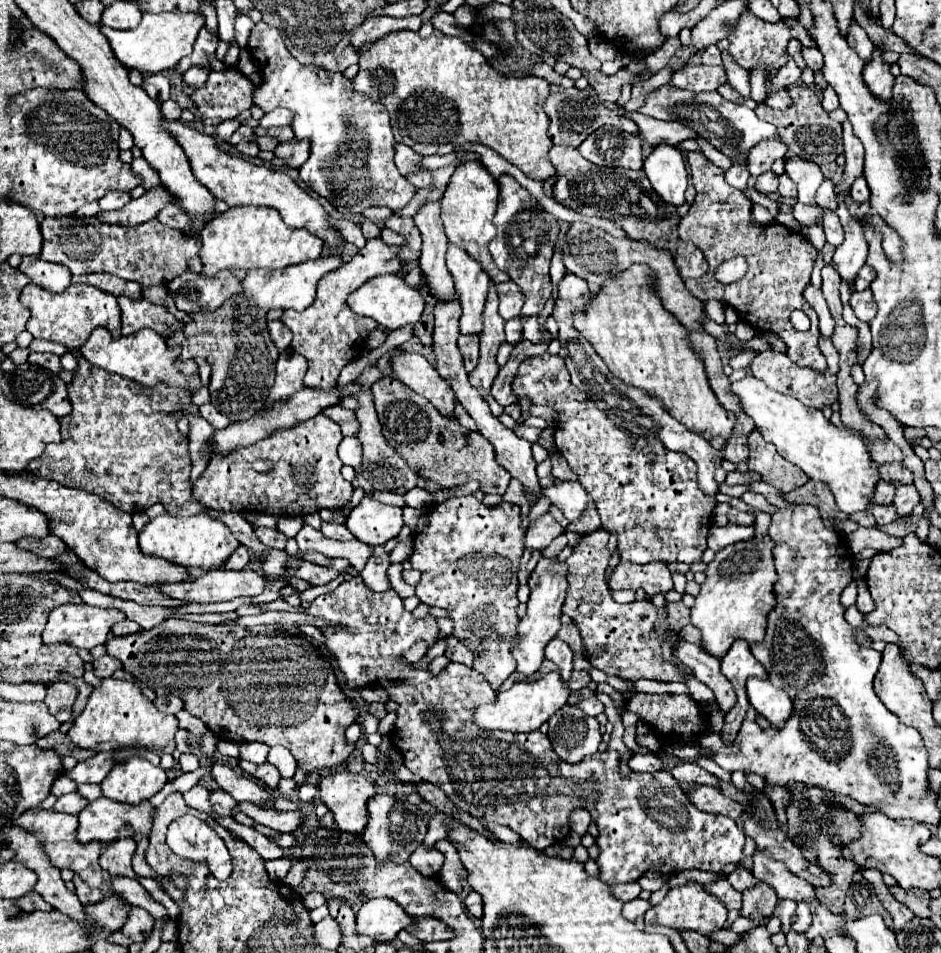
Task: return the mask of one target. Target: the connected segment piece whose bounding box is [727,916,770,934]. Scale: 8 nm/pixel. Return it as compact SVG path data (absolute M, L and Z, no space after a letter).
M740 916L734 923L732 923L727 928L740 934L747 932L748 930L750 930L750 928L754 928L754 926L758 926L758 924L767 924L769 919L770 917L765 917L762 922L754 922L748 918Z

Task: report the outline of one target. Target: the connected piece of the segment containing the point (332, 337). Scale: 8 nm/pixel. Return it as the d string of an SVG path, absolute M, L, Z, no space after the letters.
M380 238L368 240L366 246L350 260L344 262L334 272L328 272L318 282L318 294L310 308L304 312L284 312L282 322L292 330L292 344L290 348L298 354L302 354L308 360L308 372L304 376L304 384L318 390L330 390L336 388L336 378L340 370L358 356L358 342L360 342L360 354L364 352L364 344L368 334L378 326L372 318L362 317L346 305L346 296L354 292L358 286L366 284L366 280L372 280L372 276L380 274L396 274L400 272L402 264L398 258L398 246L386 246Z

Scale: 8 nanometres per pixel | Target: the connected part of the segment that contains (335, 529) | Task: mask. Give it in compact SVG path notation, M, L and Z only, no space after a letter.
M322 522L320 532L326 538L332 538L332 540L354 540L354 536L350 534L350 530L346 526L336 524L336 522Z

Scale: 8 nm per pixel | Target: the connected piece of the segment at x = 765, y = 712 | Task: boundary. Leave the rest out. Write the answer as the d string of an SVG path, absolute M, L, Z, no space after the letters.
M750 678L748 684L748 700L756 708L758 714L762 714L772 726L782 726L792 712L792 700L790 696L774 688L770 680L760 680L760 678Z

